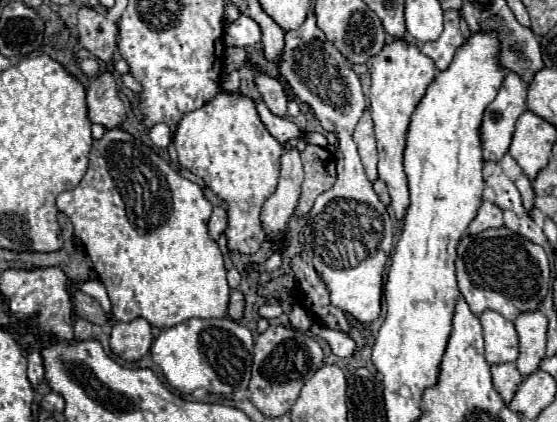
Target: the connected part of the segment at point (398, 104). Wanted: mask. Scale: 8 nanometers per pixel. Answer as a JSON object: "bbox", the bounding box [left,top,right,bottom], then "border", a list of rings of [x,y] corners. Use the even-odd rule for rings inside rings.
{"bbox":[371,39,437,219],"border":[[[393,39],[391,43],[385,43],[385,47],[373,57],[371,67],[371,117],[375,123],[375,139],[377,139],[377,151],[379,151],[379,179],[385,181],[389,195],[391,195],[391,207],[397,215],[397,219],[403,219],[403,213],[409,205],[409,191],[407,191],[407,179],[403,171],[403,149],[405,149],[405,133],[409,125],[409,117],[417,103],[421,101],[427,85],[433,81],[437,67],[433,59],[421,53],[421,49],[407,41],[407,39]]]}

